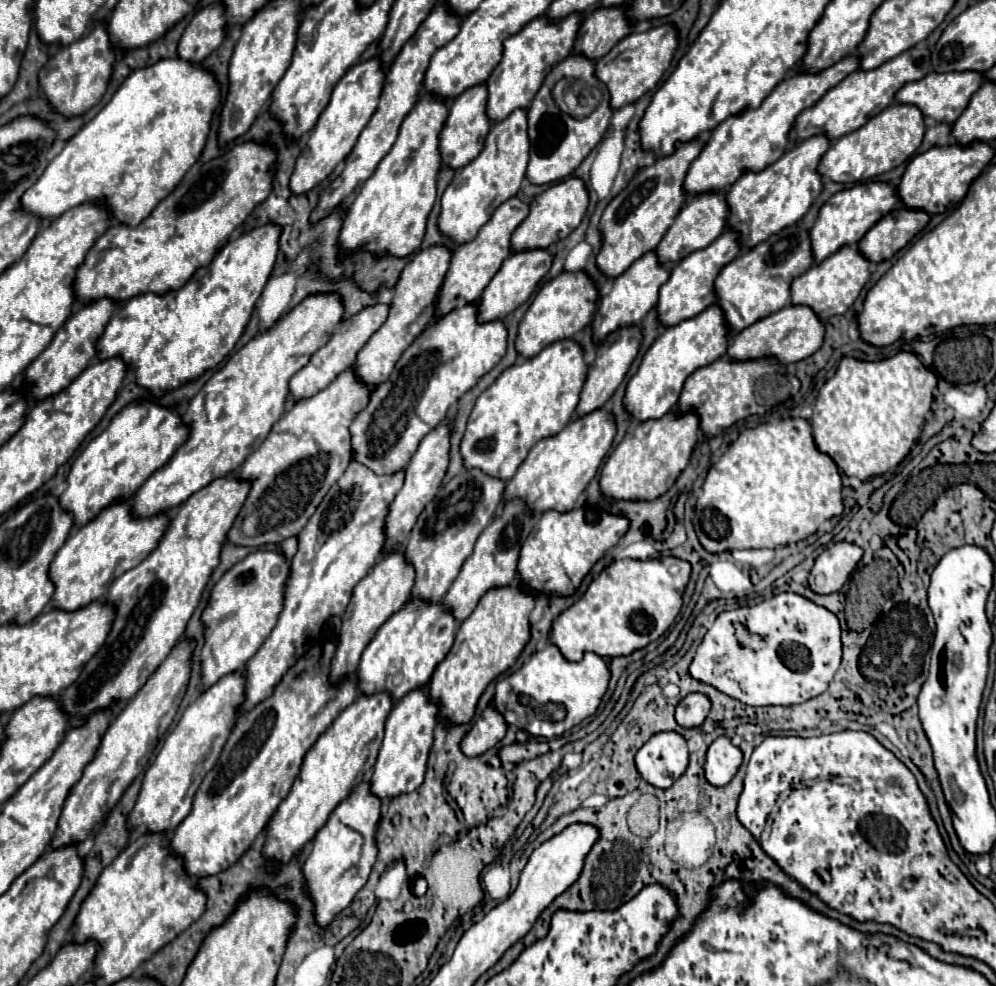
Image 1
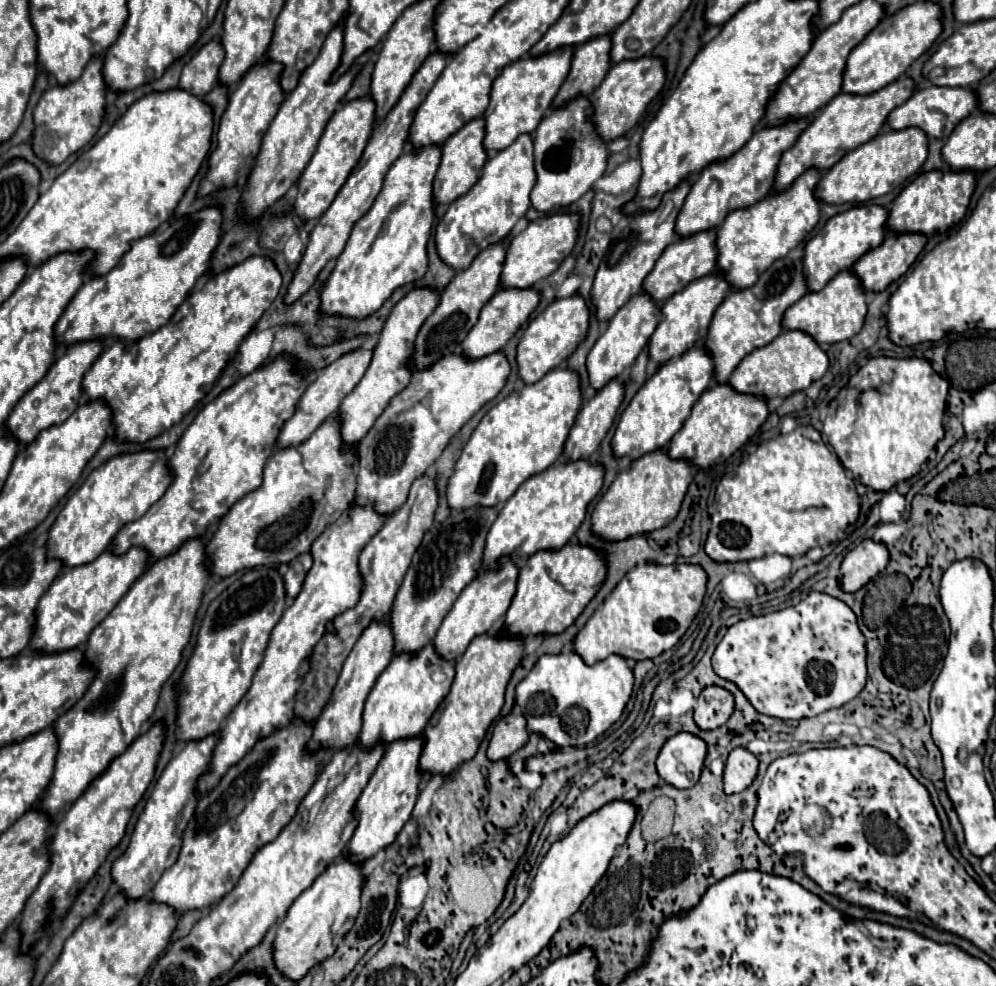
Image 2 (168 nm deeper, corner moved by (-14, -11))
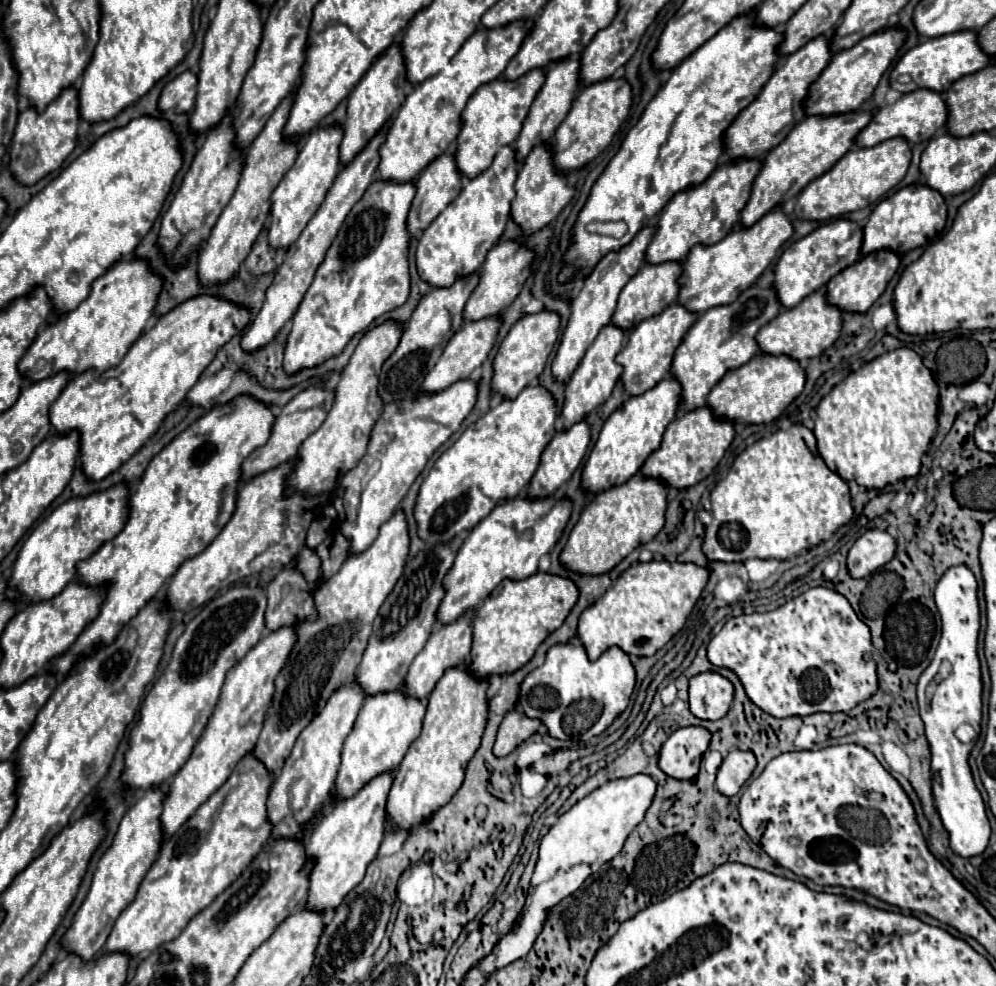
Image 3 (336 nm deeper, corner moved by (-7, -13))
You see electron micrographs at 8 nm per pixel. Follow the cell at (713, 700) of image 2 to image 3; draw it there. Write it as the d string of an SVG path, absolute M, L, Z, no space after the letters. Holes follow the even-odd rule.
M701 672L689 680L691 712L703 720L719 720L733 702L733 684L717 672Z

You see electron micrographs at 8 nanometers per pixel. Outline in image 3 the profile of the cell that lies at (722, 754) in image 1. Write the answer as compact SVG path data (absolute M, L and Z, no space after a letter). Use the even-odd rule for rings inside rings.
M735 750L731 752L723 764L717 770L717 780L715 786L721 794L725 796L733 796L739 792L739 788L749 780L749 776L753 774L757 762L755 762L755 754L753 752L741 752Z

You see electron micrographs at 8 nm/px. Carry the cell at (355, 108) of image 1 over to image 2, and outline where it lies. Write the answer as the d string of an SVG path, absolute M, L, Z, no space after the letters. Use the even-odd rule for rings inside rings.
M362 96L344 102L344 106L340 106L334 112L312 160L308 162L298 180L298 196L294 202L296 216L300 216L302 220L314 220L328 210L338 190L342 188L344 180L356 166L356 160L360 160L360 152L364 152L364 144L368 144L368 136L372 134L374 122L376 122L376 102L372 100L372 96Z

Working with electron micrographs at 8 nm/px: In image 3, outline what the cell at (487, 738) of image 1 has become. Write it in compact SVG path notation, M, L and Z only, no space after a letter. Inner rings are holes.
M511 710L509 714L505 714L499 732L497 732L497 740L493 746L493 754L495 756L507 756L511 754L521 742L525 742L529 736L533 736L539 730L541 722L527 718L525 714Z

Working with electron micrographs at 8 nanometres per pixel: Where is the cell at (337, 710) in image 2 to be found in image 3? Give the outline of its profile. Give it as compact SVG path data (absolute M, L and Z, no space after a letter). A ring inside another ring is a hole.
M349 682L341 686L325 704L325 708L313 718L313 722L299 734L293 752L285 760L281 772L277 772L273 786L267 798L267 820L271 822L271 840L293 838L305 822L313 822L317 818L317 810L325 806L325 798L329 798L329 790L333 790L335 776L341 764L341 750L347 734L353 728L357 712L363 704L363 694L357 682Z

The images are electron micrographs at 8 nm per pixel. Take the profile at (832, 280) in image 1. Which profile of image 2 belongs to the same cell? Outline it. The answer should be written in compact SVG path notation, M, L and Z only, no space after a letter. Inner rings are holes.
M844 270L836 274L820 292L808 292L792 308L788 308L782 324L788 330L808 332L818 344L832 344L856 336L862 330L866 310L866 290L860 278L852 270Z

